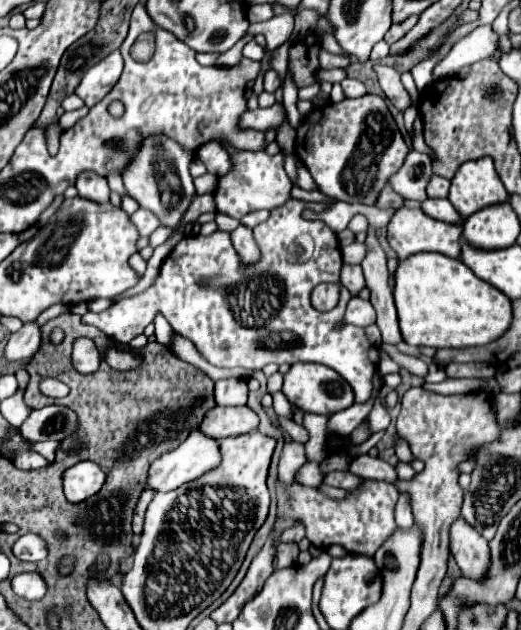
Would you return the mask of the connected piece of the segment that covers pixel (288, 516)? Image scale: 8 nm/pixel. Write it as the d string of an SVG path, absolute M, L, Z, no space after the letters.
M365 481L361 489L351 491L351 497L333 501L323 497L315 487L299 487L293 489L281 487L277 483L277 503L279 503L279 517L275 527L289 527L293 521L303 521L307 529L307 539L319 547L327 549L329 545L341 545L349 553L375 553L389 537L395 533L397 525L393 519L393 507L399 493L393 489L391 483L385 481Z

